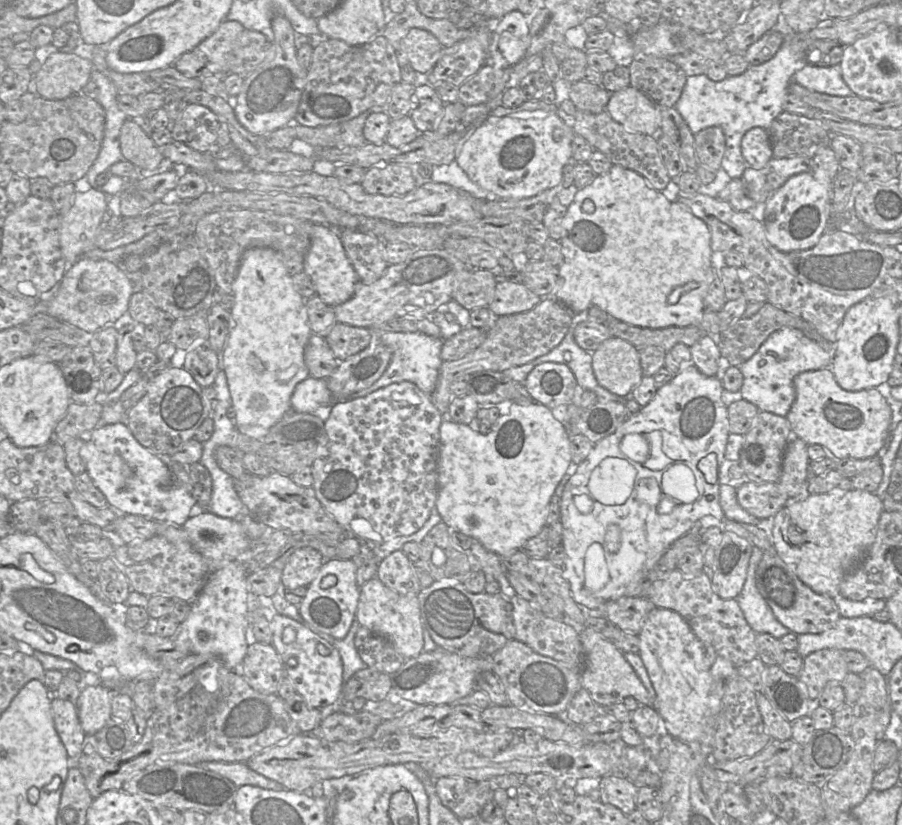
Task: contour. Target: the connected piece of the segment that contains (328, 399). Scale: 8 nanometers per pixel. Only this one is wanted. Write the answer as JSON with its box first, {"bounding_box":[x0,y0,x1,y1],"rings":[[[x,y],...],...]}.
{"bounding_box":[291,376,333,421],"rings":[[[309,376],[295,387],[291,397],[291,410],[297,413],[316,414],[325,421],[333,402],[326,379]]]}

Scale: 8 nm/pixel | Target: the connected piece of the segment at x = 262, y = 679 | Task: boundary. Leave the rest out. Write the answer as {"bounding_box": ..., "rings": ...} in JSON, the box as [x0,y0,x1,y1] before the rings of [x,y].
{"bounding_box":[237,642,284,694],"rings":[[[253,642],[237,671],[251,687],[263,694],[275,694],[284,676],[281,657],[271,644]]]}

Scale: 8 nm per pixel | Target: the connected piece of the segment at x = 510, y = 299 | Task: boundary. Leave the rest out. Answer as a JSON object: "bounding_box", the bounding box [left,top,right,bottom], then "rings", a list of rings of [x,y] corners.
{"bounding_box":[488,280,541,317],"rings":[[[498,280],[494,298],[488,305],[493,317],[526,312],[534,308],[541,297],[524,284]]]}

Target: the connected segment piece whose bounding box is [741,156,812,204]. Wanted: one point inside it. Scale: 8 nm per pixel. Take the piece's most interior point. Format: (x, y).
(759, 185)

